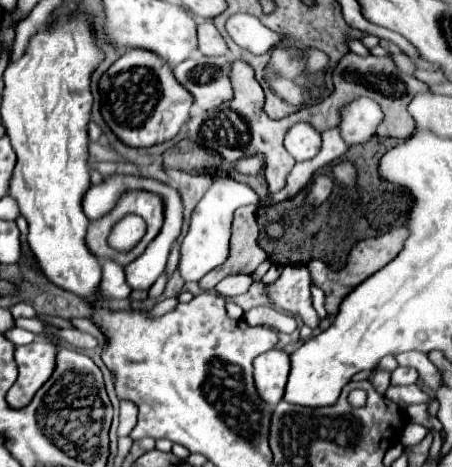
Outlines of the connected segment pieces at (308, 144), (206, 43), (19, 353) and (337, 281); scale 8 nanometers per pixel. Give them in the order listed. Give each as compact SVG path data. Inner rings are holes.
M295 123L285 135L285 149L297 159L313 159L321 149L321 133L309 123Z
M213 21L199 25L199 51L203 55L225 55L229 51L223 35L217 31Z
M41 339L15 349L13 355L19 365L19 377L5 395L5 401L11 409L29 405L37 389L51 377L55 369L55 351L57 349L53 343Z
M391 229L389 233L381 235L381 237L375 237L375 239L367 239L365 243L357 243L351 253L349 253L349 261L347 261L347 267L341 269L341 271L331 271L327 269L327 265L323 261L309 261L307 263L307 269L311 273L311 279L325 291L325 309L329 315L335 317L341 301L359 285L363 283L367 277L371 277L373 273L377 273L377 269L383 269L389 261L393 261L395 255L399 255L399 251L403 249L403 243L405 239L409 237L409 231L407 229Z

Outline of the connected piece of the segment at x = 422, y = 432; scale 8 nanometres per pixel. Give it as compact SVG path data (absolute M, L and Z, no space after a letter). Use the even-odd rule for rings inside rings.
M409 422L403 429L400 443L404 447L415 445L422 441L428 432L424 426Z

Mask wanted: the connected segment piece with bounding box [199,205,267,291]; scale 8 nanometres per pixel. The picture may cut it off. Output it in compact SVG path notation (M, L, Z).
M245 205L235 211L229 259L199 281L199 285L205 291L215 289L215 285L227 275L237 275L237 273L251 275L267 259L267 253L257 243L259 227L257 223L251 223L251 215L255 215L255 211L257 211L255 205Z

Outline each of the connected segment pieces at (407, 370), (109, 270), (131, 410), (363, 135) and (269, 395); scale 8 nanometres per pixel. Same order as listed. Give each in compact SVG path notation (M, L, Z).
M397 367L391 373L393 385L413 385L413 383L417 383L417 379L419 379L417 369L411 369L411 367Z
M105 259L103 261L103 279L99 285L99 293L105 299L127 299L131 295L131 287L127 287L127 283L121 279L121 267L119 263Z
M127 400L120 402L119 427L117 430L118 437L128 436L137 423L138 409L137 406Z
M359 97L351 101L347 107L341 111L341 135L347 145L355 143L365 143L375 135L377 125L383 121L383 111L377 101Z
M271 349L253 361L255 365L255 385L263 401L277 405L285 393L285 383L289 375L289 355L283 349Z

